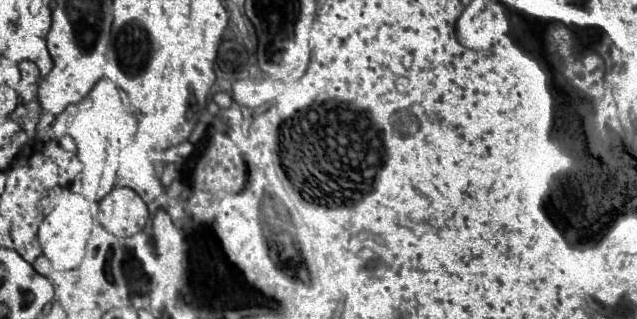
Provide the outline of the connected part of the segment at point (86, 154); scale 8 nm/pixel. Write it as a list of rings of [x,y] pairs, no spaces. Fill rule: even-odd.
[[[101,79],[91,93],[77,104],[69,105],[57,118],[55,124],[65,124],[65,134],[56,139],[57,145],[73,153],[79,159],[81,171],[73,181],[57,185],[47,193],[47,205],[43,207],[43,219],[69,195],[81,195],[87,200],[101,201],[115,185],[119,151],[135,139],[135,109],[127,105],[127,95],[113,81]]]

